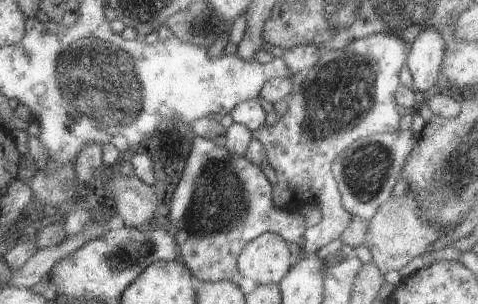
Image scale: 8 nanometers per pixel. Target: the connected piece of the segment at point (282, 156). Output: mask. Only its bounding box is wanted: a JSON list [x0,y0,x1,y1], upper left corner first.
[254,33,410,245]

